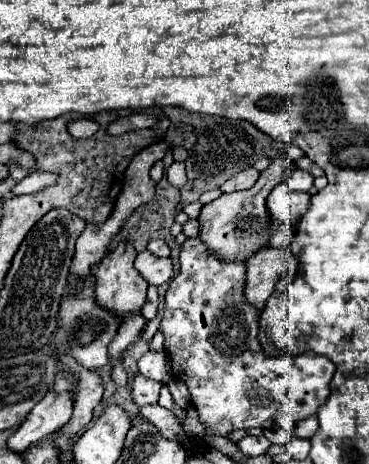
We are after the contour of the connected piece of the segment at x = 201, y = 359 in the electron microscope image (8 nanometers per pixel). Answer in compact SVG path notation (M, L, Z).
M191 237L181 245L181 271L169 281L161 321L165 351L171 357L171 373L187 383L191 403L197 409L201 423L207 425L209 435L229 435L229 431L251 427L282 429L291 433L299 421L317 413L319 405L329 397L329 381L335 373L335 365L325 355L313 351L301 355L283 353L279 357L265 355L257 339L261 309L245 301L245 269L247 261L229 263L217 259L207 251L199 237Z

